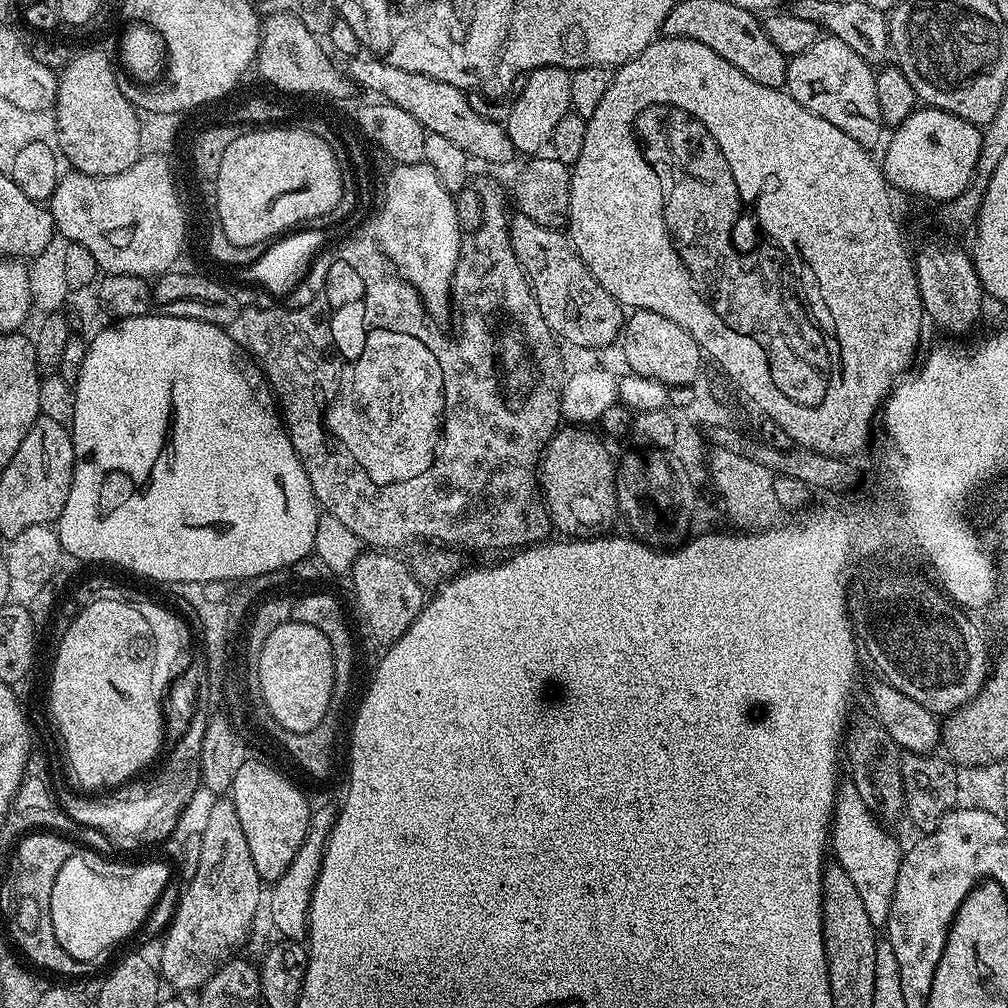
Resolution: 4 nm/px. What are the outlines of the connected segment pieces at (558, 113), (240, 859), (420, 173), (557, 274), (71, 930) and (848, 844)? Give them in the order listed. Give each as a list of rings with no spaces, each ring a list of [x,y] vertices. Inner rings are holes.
[[[542,66],[533,72],[527,73],[519,85],[520,93],[512,100],[510,118],[506,127],[510,134],[510,142],[516,147],[517,153],[539,153],[547,145],[548,139],[554,134],[554,126],[569,112],[572,107],[570,102],[570,78],[572,72],[558,66]]]
[[[220,798],[217,799],[213,806],[213,810],[210,812],[210,818],[207,819],[206,830],[201,836],[202,850],[199,855],[198,870],[195,871],[192,880],[187,881],[183,885],[184,893],[180,896],[180,905],[176,908],[176,913],[172,916],[172,925],[168,928],[168,933],[164,936],[164,945],[160,948],[160,960],[158,959],[158,972],[162,977],[163,983],[168,984],[173,988],[173,993],[184,994],[180,992],[192,992],[195,993],[206,981],[214,975],[214,973],[224,964],[227,964],[229,960],[233,959],[237,955],[236,948],[240,948],[244,944],[244,939],[248,936],[248,931],[252,928],[252,923],[256,920],[256,911],[262,908],[262,900],[260,904],[260,887],[262,887],[262,881],[258,870],[254,870],[254,858],[250,858],[250,846],[246,842],[246,834],[242,834],[242,822],[238,822],[238,810],[234,810],[231,799]]]
[[[425,163],[419,167],[398,165],[387,175],[375,239],[400,279],[420,295],[420,303],[429,317],[444,316],[452,300],[452,279],[460,261],[462,243],[453,193],[438,182],[438,174]]]
[[[521,214],[511,217],[510,231],[514,254],[528,281],[531,282],[532,292],[535,294],[542,318],[546,319],[546,324],[550,326],[552,332],[563,343],[568,342],[578,348],[604,348],[615,339],[617,341],[626,319],[625,311],[590,273],[589,268],[582,262],[581,256],[572,247],[572,242],[567,235],[555,228],[540,226],[537,222],[531,221],[530,218]]]
[[[88,860],[72,861],[62,866],[62,870],[58,870],[58,878],[54,878],[54,890],[50,894],[50,914],[54,922],[54,934],[62,950],[66,950],[66,954],[74,958],[89,962],[95,961],[95,956],[102,955],[107,948],[122,943],[131,932],[138,931],[140,923],[151,914],[152,907],[159,902],[160,895],[168,884],[168,868],[160,860],[140,864],[125,876],[107,876],[106,873],[99,872],[91,866]]]
[[[851,786],[844,787],[836,793],[836,811],[830,825],[830,848],[833,853],[836,851],[838,865],[854,882],[859,897],[865,903],[870,922],[875,926],[884,926],[887,925],[895,896],[902,847],[888,833],[891,831],[868,809],[858,790]]]

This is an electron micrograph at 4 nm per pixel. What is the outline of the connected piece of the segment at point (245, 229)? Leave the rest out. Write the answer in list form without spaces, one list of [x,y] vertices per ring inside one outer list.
[[[264,126],[259,130],[241,131],[222,157],[218,175],[218,217],[221,218],[226,238],[236,247],[268,242],[297,226],[307,225],[310,218],[318,218],[334,210],[344,192],[343,174],[335,158],[335,150],[318,135],[307,132],[301,126]]]

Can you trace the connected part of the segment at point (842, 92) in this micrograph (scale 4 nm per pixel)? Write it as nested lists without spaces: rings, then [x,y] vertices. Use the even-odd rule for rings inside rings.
[[[821,35],[810,50],[802,50],[802,54],[789,59],[786,91],[798,106],[806,106],[810,114],[826,118],[830,126],[838,126],[842,134],[850,134],[854,142],[865,146],[879,142],[882,121],[878,110],[876,72],[873,65],[836,36]]]

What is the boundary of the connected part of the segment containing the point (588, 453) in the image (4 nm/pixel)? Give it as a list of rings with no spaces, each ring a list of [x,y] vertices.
[[[564,426],[548,442],[542,453],[538,469],[540,490],[545,506],[548,507],[548,518],[557,533],[568,538],[587,538],[603,536],[613,531],[612,523],[618,520],[616,506],[616,466],[612,452],[592,433],[588,426]]]

